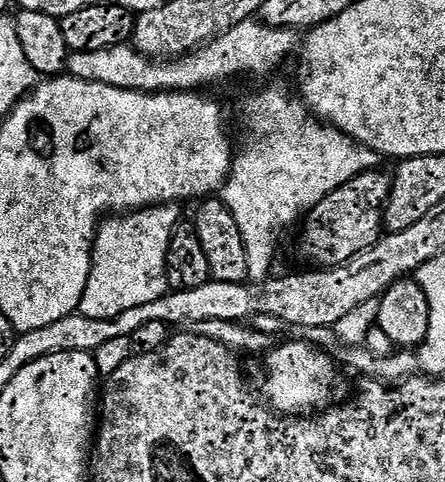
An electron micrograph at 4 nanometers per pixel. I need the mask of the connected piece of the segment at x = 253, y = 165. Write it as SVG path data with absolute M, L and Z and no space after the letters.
M276 85L254 94L245 103L244 129L248 132L248 138L232 158L232 169L222 186L222 199L238 222L238 231L242 231L242 243L246 243L246 259L250 266L248 281L263 283L269 280L273 272L272 260L276 257L276 240L279 239L280 232L287 225L295 226L308 210L322 203L326 195L330 195L350 179L377 168L382 158L370 147L359 145L353 137L348 137L342 130L315 116L299 96L291 97L286 90L279 89Z

